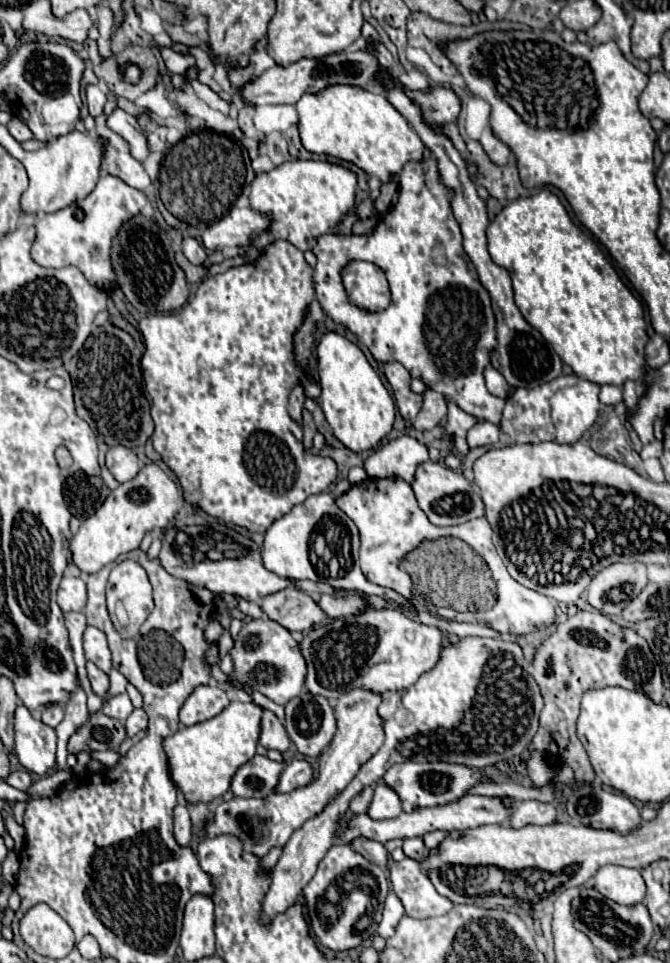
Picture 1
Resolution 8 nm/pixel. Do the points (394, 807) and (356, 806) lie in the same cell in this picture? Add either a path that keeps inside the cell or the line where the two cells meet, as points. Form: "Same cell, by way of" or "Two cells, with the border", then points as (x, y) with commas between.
Two cells, with the border (367, 814), (368, 809), (370, 808), (370, 803), (373, 799), (373, 786)

